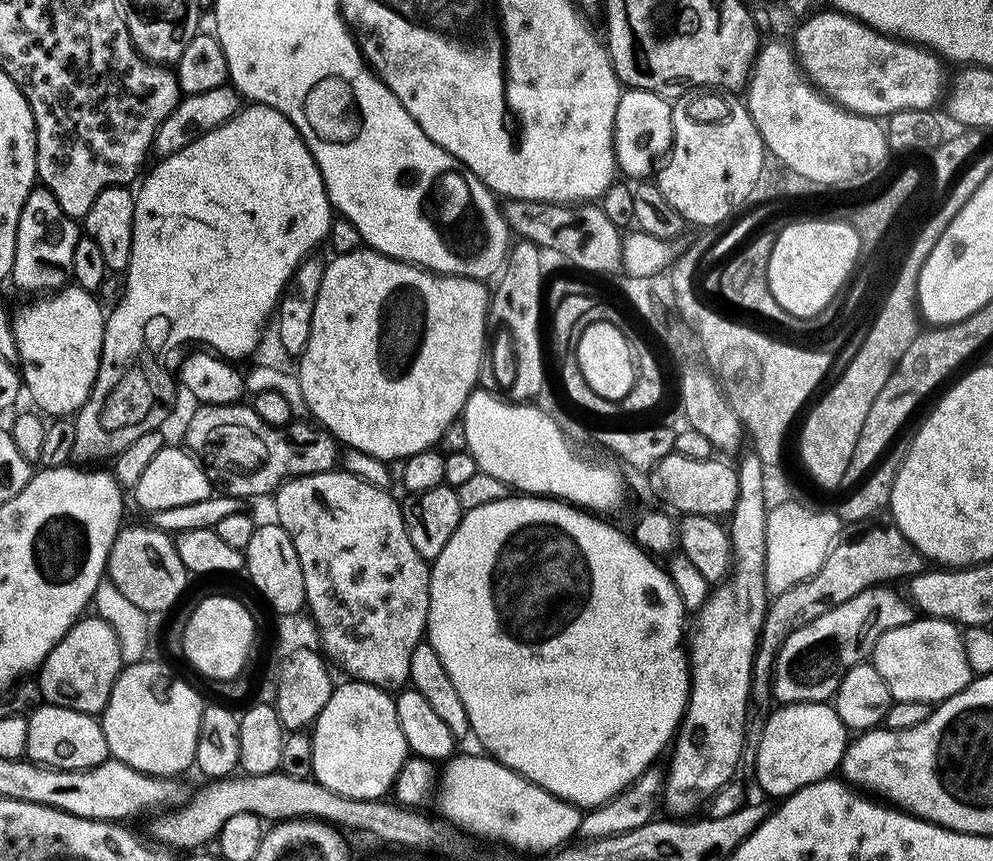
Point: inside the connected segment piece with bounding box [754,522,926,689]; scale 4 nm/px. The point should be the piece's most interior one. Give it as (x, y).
(869, 555)

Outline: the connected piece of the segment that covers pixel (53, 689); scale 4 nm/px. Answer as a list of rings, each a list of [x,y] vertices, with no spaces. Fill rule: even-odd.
[[[85,618],[77,622],[74,630],[70,630],[70,634],[56,647],[54,654],[50,656],[38,673],[38,683],[43,703],[77,711],[78,714],[95,718],[102,717],[114,692],[115,683],[118,682],[121,672],[126,667],[124,652],[120,649],[120,644],[122,645],[121,637],[116,635],[112,625],[107,624],[105,620]]]

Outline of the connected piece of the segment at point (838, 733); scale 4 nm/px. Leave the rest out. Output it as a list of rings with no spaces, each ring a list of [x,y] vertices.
[[[785,704],[768,720],[760,736],[760,749],[756,752],[756,780],[768,796],[787,798],[806,786],[814,786],[823,780],[831,780],[840,772],[840,764],[850,743],[850,730],[838,718],[835,707],[826,704]]]

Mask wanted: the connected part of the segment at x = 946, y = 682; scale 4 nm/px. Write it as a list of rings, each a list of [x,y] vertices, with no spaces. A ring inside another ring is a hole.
[[[917,618],[910,626],[890,630],[878,642],[874,657],[876,672],[886,678],[893,701],[939,706],[966,690],[974,679],[967,658],[964,632],[953,621]]]

